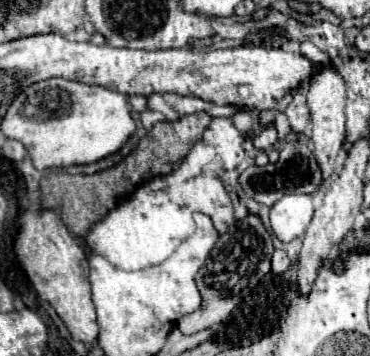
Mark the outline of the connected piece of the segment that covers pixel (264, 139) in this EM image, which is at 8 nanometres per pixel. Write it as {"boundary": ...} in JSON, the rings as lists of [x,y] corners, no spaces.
{"boundary":[[[270,123],[270,125],[262,125],[262,131],[260,135],[254,139],[254,147],[258,149],[270,149],[274,143],[278,141],[278,133],[276,133],[276,127]]]}

